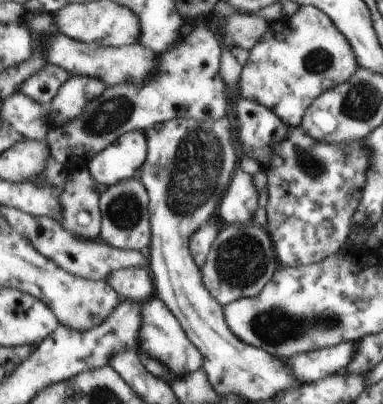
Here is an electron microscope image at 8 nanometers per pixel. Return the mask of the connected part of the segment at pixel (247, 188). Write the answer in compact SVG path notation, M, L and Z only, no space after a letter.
M238 168L233 176L231 187L227 189L219 205L219 216L228 225L253 223L256 210L259 208L258 198L260 194L252 176L242 168Z

